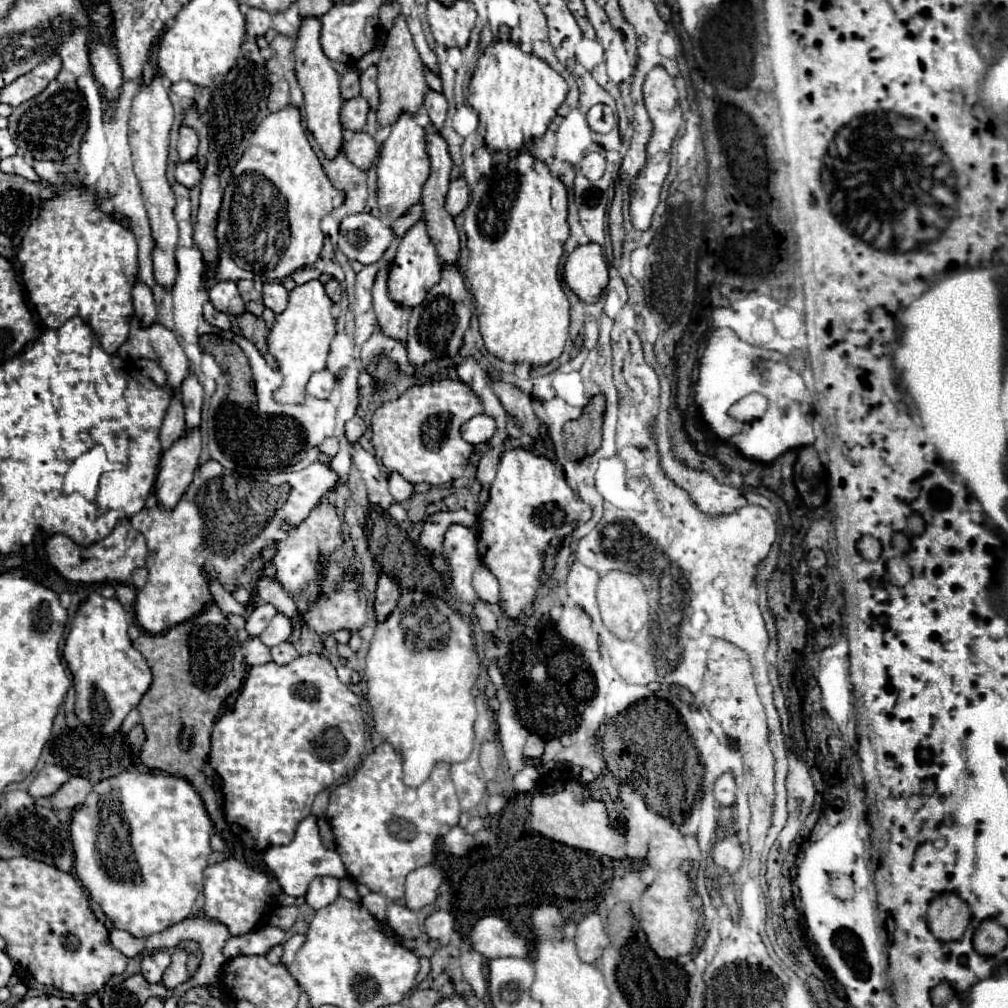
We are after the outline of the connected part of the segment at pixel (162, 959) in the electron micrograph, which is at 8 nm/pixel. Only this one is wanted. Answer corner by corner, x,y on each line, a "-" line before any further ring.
159,950
155,954
149,954
141,960
141,974
147,982
151,984
159,984
161,978
163,978
163,972
165,968
169,966
171,962
171,954
167,950

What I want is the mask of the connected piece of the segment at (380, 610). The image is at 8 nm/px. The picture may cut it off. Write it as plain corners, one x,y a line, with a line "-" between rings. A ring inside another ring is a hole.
381,574
379,584
377,584
377,592
375,592
375,616
377,616
377,622
387,620
391,610
395,610
399,596
401,596
401,592
399,592
399,586
393,582
393,578
389,578
387,574

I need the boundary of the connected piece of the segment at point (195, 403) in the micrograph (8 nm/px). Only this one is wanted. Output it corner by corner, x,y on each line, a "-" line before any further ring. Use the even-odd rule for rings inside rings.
189,374
181,386
181,402
185,408
185,426
193,430
201,422
201,406
203,406
203,388
195,374

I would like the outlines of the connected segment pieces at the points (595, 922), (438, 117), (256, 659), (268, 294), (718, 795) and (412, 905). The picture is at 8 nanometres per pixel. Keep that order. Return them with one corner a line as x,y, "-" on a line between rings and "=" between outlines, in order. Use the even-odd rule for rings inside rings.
589,914
587,918
583,918
577,924
573,942
575,942
579,958
583,962
591,964
601,956
601,952
607,944
607,934
605,934
605,926
603,926
603,920
599,918
599,914
=
429,90
425,94
425,102
423,106
427,108
427,114
431,118
431,122
435,124
437,130
441,130
443,122
445,122
445,116
447,116
447,100
441,92
435,92
435,90
=
251,638
247,644
247,656
245,658
251,666
255,666
255,664
267,664
271,660
271,654
269,654
269,648
259,638
=
273,282
273,284
265,284
263,286
265,306
271,308
275,314
281,314
285,310
287,298
289,298
289,292
285,290
285,286
281,282
=
723,774
715,782
715,800
721,806
733,806
735,802
735,780
731,774
=
433,864
413,870
405,880
405,906
409,910
421,910
423,906
433,904
441,882
443,872

